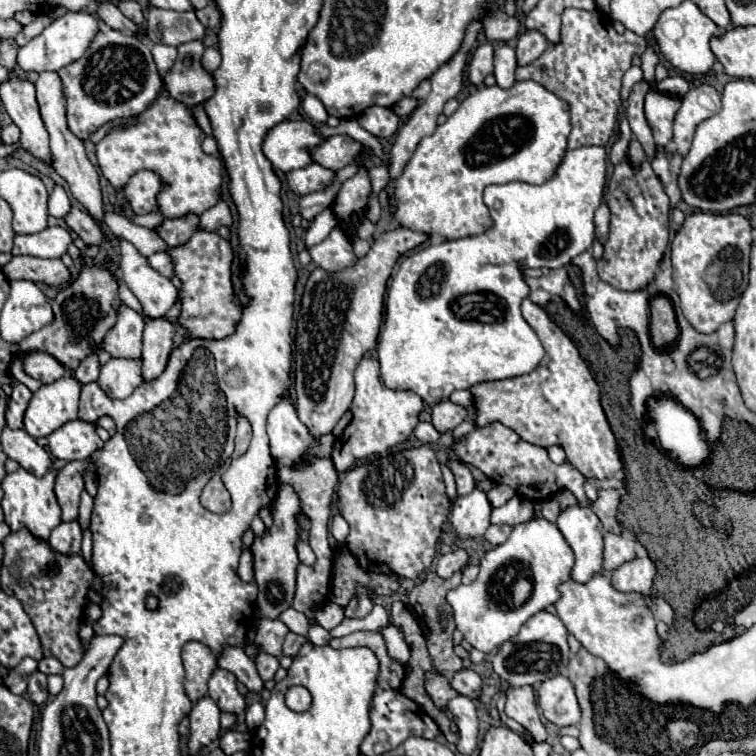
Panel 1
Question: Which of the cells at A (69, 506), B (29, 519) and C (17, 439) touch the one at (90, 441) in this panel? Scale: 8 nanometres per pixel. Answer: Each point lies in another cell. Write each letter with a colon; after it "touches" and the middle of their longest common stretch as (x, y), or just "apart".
A: touches (78, 459)
B: touches (61, 459)
C: touches (50, 453)

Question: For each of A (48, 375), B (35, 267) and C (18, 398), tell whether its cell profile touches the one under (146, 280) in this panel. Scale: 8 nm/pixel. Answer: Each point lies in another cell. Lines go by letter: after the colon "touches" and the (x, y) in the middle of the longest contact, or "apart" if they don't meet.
A: apart
B: apart
C: apart

